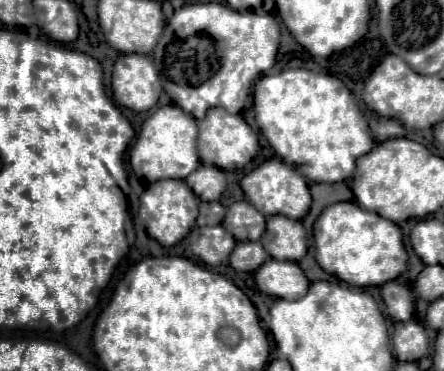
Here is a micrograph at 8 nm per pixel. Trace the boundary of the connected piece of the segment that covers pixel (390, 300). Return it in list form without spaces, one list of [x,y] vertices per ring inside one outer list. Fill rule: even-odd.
[[[389,281],[389,283],[381,285],[381,297],[387,307],[387,315],[393,321],[409,321],[413,317],[415,299],[413,299],[413,293],[409,287],[405,287],[397,281]]]

